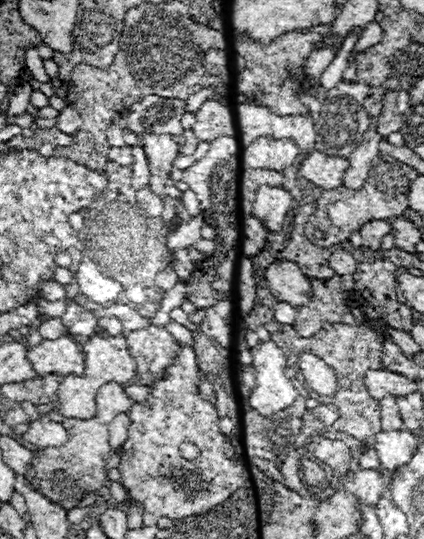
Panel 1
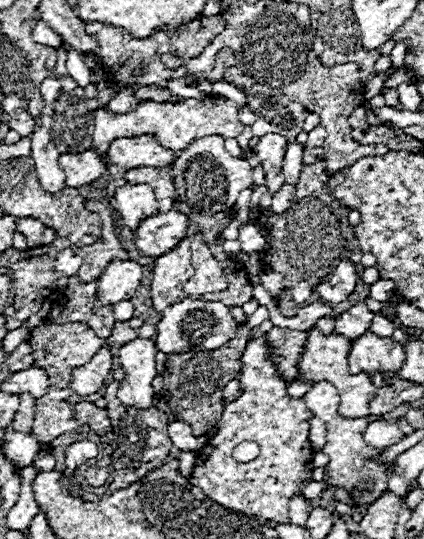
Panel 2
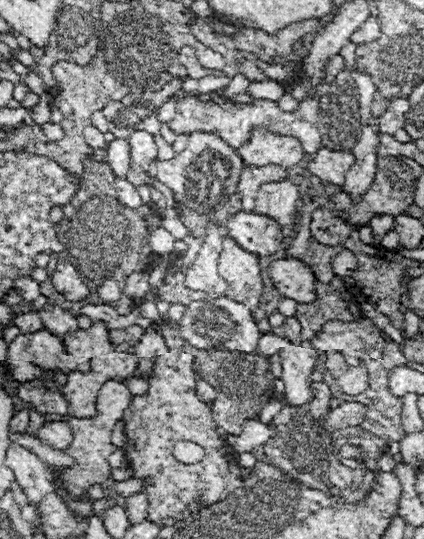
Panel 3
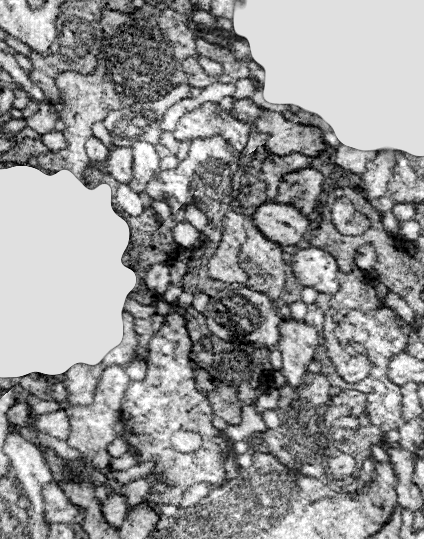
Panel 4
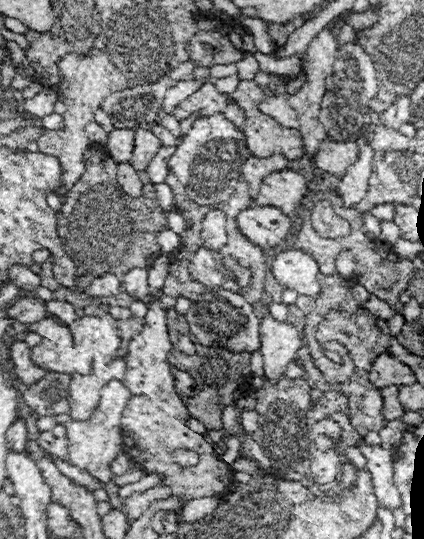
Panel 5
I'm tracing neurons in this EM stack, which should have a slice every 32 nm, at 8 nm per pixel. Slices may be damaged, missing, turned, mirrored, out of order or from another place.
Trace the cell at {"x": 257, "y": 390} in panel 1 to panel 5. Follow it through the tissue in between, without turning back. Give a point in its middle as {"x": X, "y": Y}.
{"x": 280, "y": 341}

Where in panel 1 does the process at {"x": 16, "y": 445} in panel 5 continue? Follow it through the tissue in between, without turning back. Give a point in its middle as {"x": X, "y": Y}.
{"x": 18, "y": 417}

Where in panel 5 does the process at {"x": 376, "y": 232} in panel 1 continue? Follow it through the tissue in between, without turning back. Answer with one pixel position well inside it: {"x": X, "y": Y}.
{"x": 382, "y": 212}

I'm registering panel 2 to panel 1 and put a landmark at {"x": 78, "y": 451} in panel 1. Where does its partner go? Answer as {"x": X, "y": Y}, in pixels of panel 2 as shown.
{"x": 355, "y": 451}

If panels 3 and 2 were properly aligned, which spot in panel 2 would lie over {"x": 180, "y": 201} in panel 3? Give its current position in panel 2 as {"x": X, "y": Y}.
{"x": 231, "y": 202}

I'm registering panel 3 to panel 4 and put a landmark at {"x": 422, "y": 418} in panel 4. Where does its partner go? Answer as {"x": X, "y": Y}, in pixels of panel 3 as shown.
{"x": 423, "y": 429}

